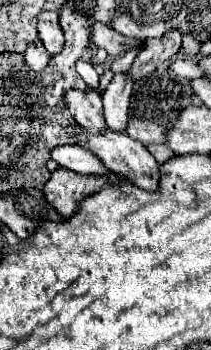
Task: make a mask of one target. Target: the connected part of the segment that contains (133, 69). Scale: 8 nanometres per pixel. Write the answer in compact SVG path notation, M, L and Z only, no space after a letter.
M172 30L164 38L150 38L150 40L146 40L146 46L138 52L136 60L132 62L132 66L128 70L130 78L134 82L138 82L142 76L154 72L160 62L166 62L174 54L180 52L180 44L182 44L182 34L176 32L176 30Z

